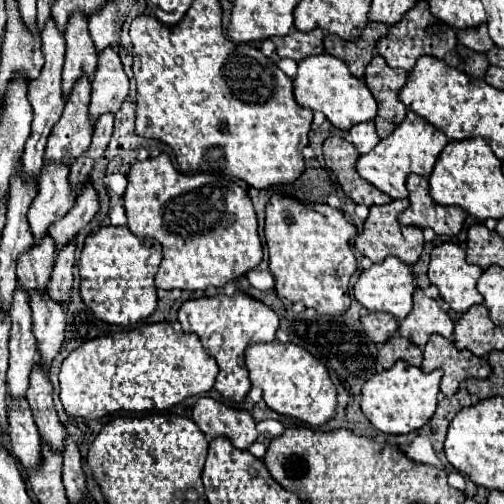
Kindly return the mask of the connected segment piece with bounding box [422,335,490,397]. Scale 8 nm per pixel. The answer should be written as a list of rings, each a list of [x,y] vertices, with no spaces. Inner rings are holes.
[[[432,335],[424,347],[422,371],[430,373],[434,369],[442,369],[442,393],[446,397],[454,395],[462,381],[470,377],[484,379],[490,375],[490,365],[486,359],[472,355],[470,351],[458,351],[454,343],[442,335]]]

